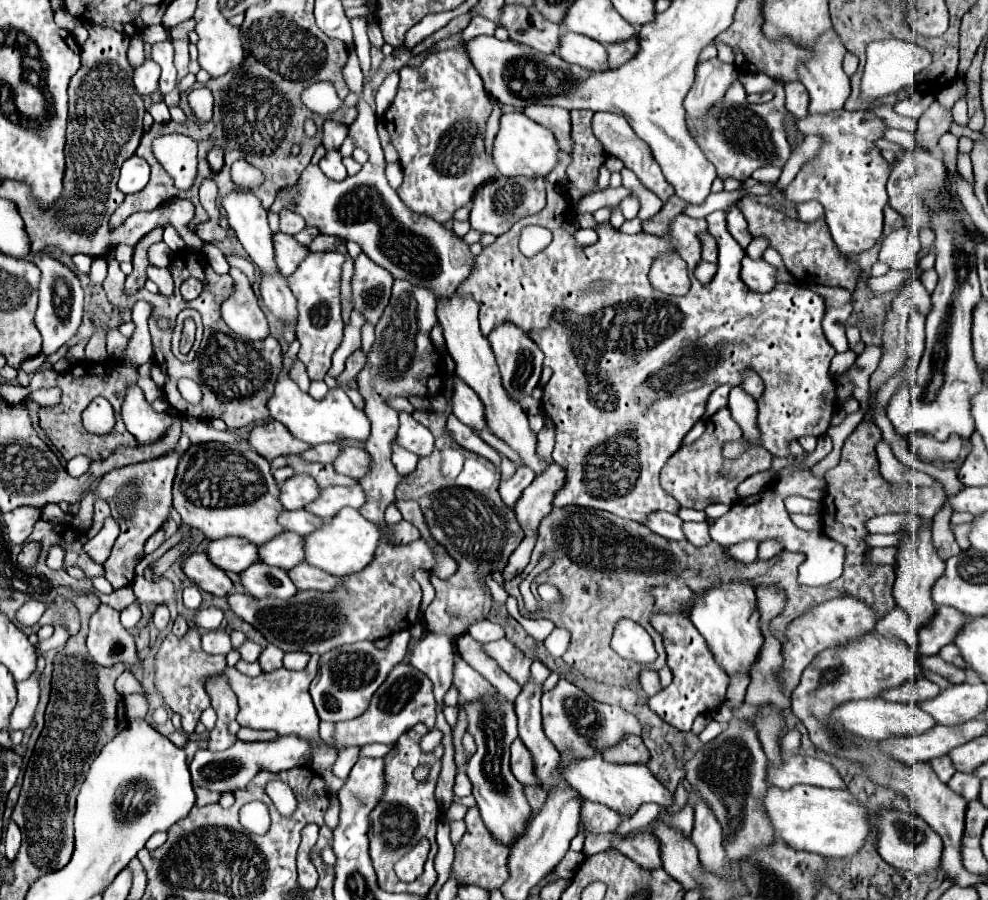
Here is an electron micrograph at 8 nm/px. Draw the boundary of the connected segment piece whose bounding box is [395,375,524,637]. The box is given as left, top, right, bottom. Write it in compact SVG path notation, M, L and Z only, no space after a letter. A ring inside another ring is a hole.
M452 375L445 381L444 396L448 401L445 411L430 415L424 415L420 411L414 413L414 419L426 425L434 435L436 447L430 457L418 461L414 472L398 485L395 495L396 499L412 499L420 505L434 539L442 547L446 547L448 555L458 563L458 571L450 579L441 580L430 575L436 597L424 611L428 631L440 631L444 635L456 637L464 633L464 627L468 627L468 623L476 623L476 619L488 617L494 601L490 589L484 585L482 579L486 575L492 575L494 571L502 571L508 565L508 559L520 545L524 531L516 519L514 509L504 505L504 501L500 499L500 469L494 467L488 459L464 451L444 429L446 417L452 412L453 380ZM438 497L440 509L434 509Z

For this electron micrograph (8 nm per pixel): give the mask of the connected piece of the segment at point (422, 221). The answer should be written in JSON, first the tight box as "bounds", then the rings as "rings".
{"bounds":[272,47,474,295],"rings":[[[354,47],[348,49],[348,61],[342,73],[348,89],[358,95],[358,115],[356,121],[348,127],[348,135],[354,139],[356,147],[368,153],[368,161],[356,175],[346,177],[344,181],[332,181],[322,175],[318,165],[308,165],[296,181],[298,193],[290,195],[288,199],[276,197],[276,201],[272,203],[272,211],[280,213],[282,209],[290,209],[302,215],[308,227],[314,227],[324,235],[336,235],[340,239],[356,241],[360,249],[376,265],[390,271],[394,279],[406,279],[410,283],[416,283],[416,287],[432,291],[434,295],[452,295],[452,291],[456,291],[458,285],[470,275],[474,257],[468,245],[450,229],[426,215],[408,211],[398,193],[390,187],[384,175],[386,163],[376,133],[376,115],[362,97],[364,75],[360,71],[360,61]]]}

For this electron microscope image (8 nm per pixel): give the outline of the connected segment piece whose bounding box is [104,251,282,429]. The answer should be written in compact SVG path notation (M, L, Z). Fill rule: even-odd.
M182 251L172 259L172 275L174 275L174 295L172 297L164 297L161 294L153 294L147 289L141 288L135 295L126 295L124 293L124 273L121 271L119 262L112 261L108 263L108 277L104 281L104 291L110 299L110 303L114 305L116 311L122 311L124 315L130 313L132 303L138 299L144 299L148 303L152 303L154 311L150 315L150 335L152 335L152 345L154 345L154 355L152 361L162 369L162 373L166 375L166 387L164 387L164 395L168 399L168 403L182 415L190 415L190 417L198 417L202 421L208 419L222 419L228 429L240 429L240 427L248 427L252 423L262 423L262 421L270 421L270 411L266 407L268 399L272 397L280 367L282 367L282 347L274 337L266 337L262 341L242 341L224 321L220 315L220 303L224 297L232 295L234 291L234 283L230 275L218 275L214 273L214 269L210 265L206 265L204 257L200 253L194 251ZM188 277L196 277L204 283L204 291L196 301L186 303L180 297L180 283ZM192 307L202 315L202 323L204 323L204 337L202 337L202 345L200 345L200 353L196 355L196 359L192 363L180 363L171 351L172 328L160 329L158 327L158 319L168 319L174 324L176 315L186 309ZM188 377L194 379L200 387L202 387L202 401L198 405L190 405L182 399L180 391L176 389L178 379Z

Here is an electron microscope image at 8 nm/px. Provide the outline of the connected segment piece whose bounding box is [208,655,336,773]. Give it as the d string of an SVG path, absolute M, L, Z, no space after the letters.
M312 655L310 663L306 665L306 669L302 671L290 671L290 669L276 669L270 673L262 673L258 677L246 677L242 673L238 673L234 667L226 667L222 673L210 675L208 679L220 677L224 675L232 687L232 691L238 697L240 703L240 713L236 717L236 721L242 727L250 727L250 729L274 729L280 735L300 735L300 739L308 739L312 743L312 747L316 747L314 757L314 771L320 773L326 767L332 767L336 761L336 751L332 751L330 747L320 747L320 735L318 735L318 715L312 703L312 697L308 693L308 685L314 679L316 671L318 671L318 659L320 655Z

